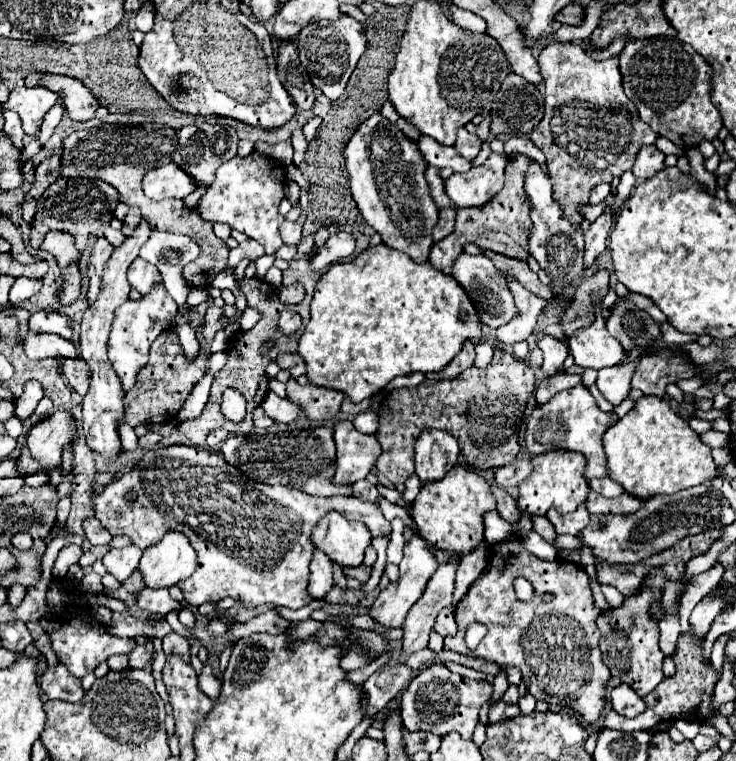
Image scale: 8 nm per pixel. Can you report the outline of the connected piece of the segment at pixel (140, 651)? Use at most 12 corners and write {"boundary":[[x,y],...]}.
{"boundary":[[152,640],[128,654],[130,668],[144,668],[154,654]]}

